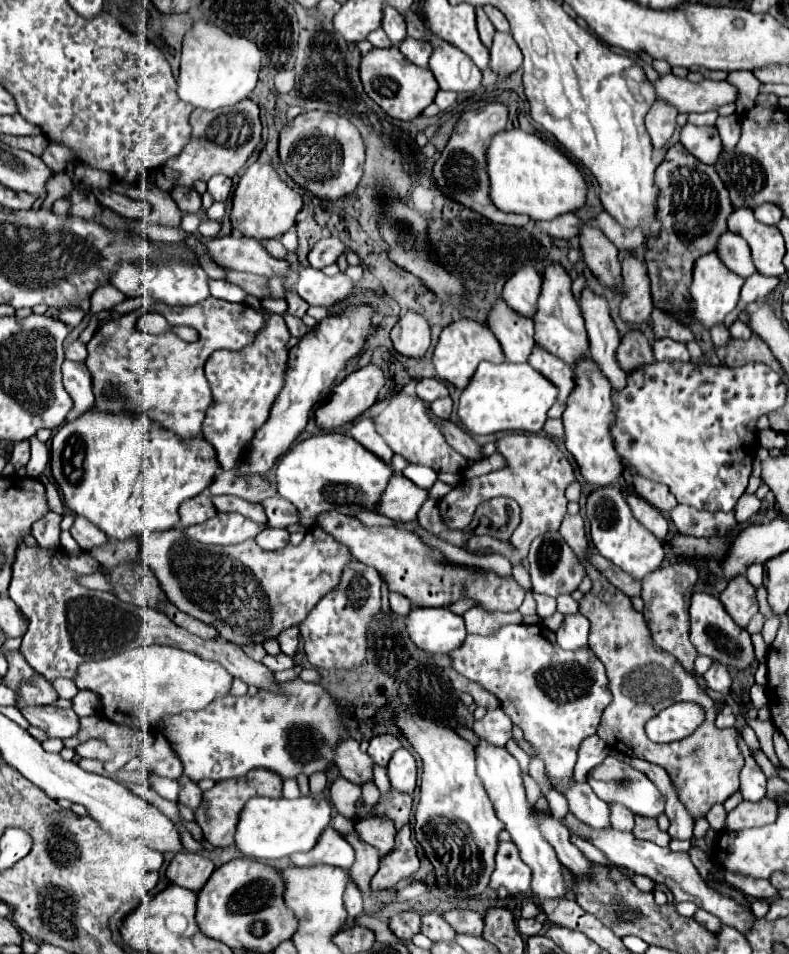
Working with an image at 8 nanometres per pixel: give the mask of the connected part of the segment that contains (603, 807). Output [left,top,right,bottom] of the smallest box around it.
[559,782,609,828]

